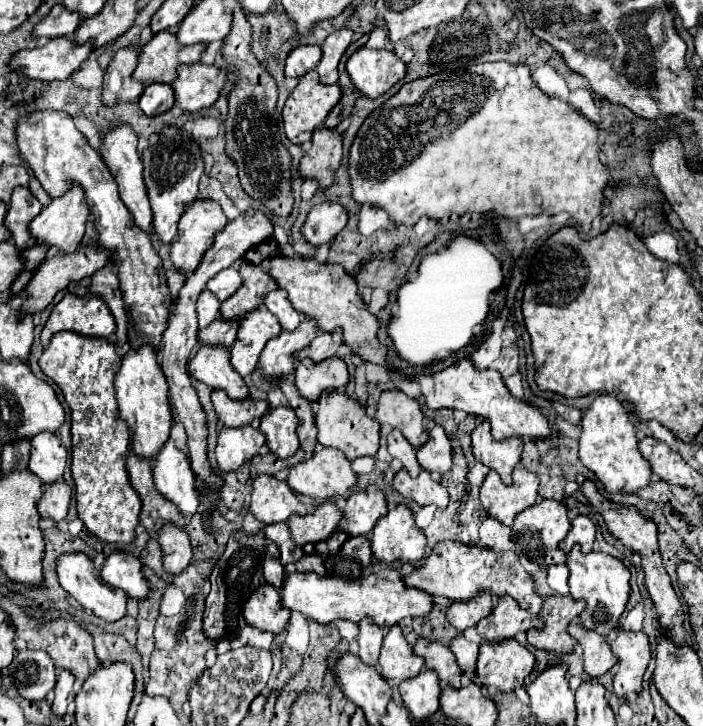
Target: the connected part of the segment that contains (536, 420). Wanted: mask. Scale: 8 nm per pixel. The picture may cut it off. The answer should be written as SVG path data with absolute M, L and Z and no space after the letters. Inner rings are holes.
M467 359L449 365L449 373L439 373L439 381L433 379L435 375L419 375L415 381L421 383L421 393L427 401L429 409L465 409L469 415L481 417L483 421L491 423L491 433L495 439L507 437L531 437L537 441L551 437L551 425L547 417L527 401L515 399L509 389L505 387L501 375L493 369L475 369Z

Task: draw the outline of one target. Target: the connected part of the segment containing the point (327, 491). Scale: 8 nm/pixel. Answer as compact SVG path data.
M317 449L313 457L305 459L303 463L295 465L289 469L289 477L287 483L291 489L295 489L297 493L317 499L317 501L327 501L333 495L343 495L347 491L353 491L357 487L357 475L351 469L351 461L347 457L343 457L343 453L339 453L339 449Z

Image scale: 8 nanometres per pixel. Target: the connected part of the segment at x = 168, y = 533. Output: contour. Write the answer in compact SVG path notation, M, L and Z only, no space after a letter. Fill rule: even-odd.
M165 525L159 531L159 545L163 553L163 569L171 575L179 575L189 565L193 551L189 545L189 535L183 529Z

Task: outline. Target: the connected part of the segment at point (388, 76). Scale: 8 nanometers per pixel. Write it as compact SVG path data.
M361 47L349 57L347 73L351 77L351 83L365 97L375 99L405 77L405 63L393 51L371 51L367 47Z

